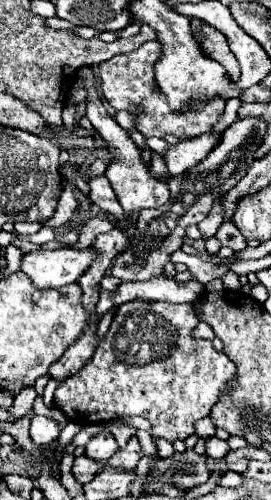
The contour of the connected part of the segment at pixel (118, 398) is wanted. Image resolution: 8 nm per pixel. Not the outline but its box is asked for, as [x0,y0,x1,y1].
[54,301,236,443]

